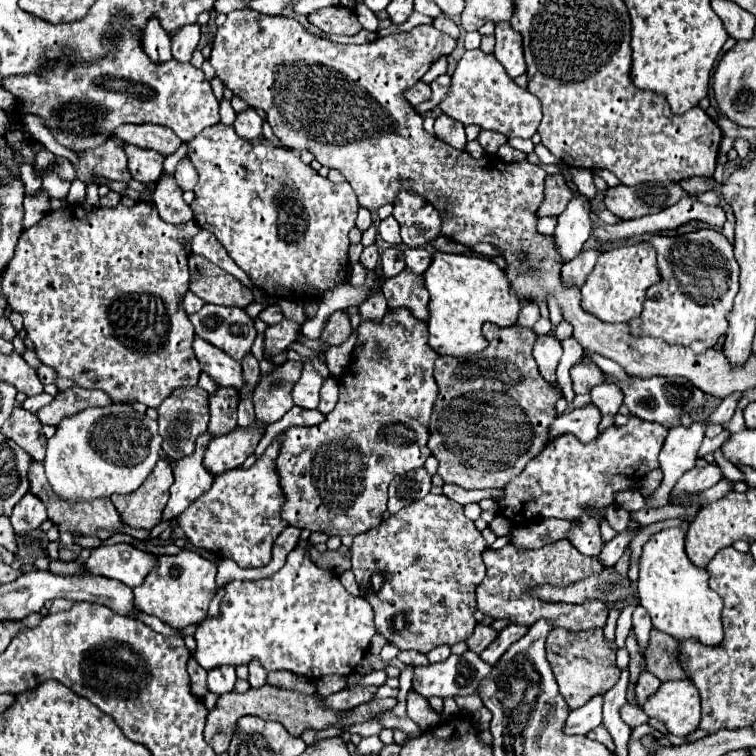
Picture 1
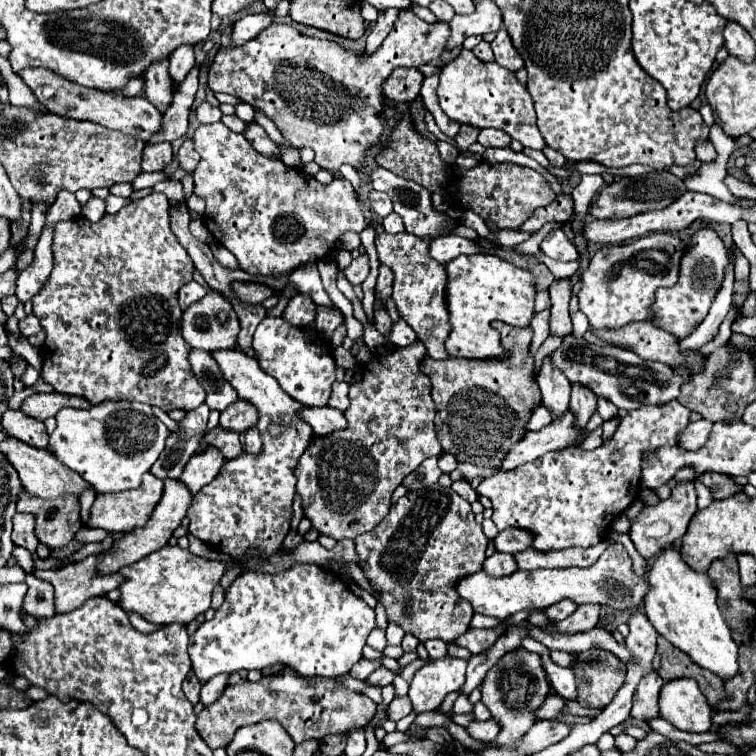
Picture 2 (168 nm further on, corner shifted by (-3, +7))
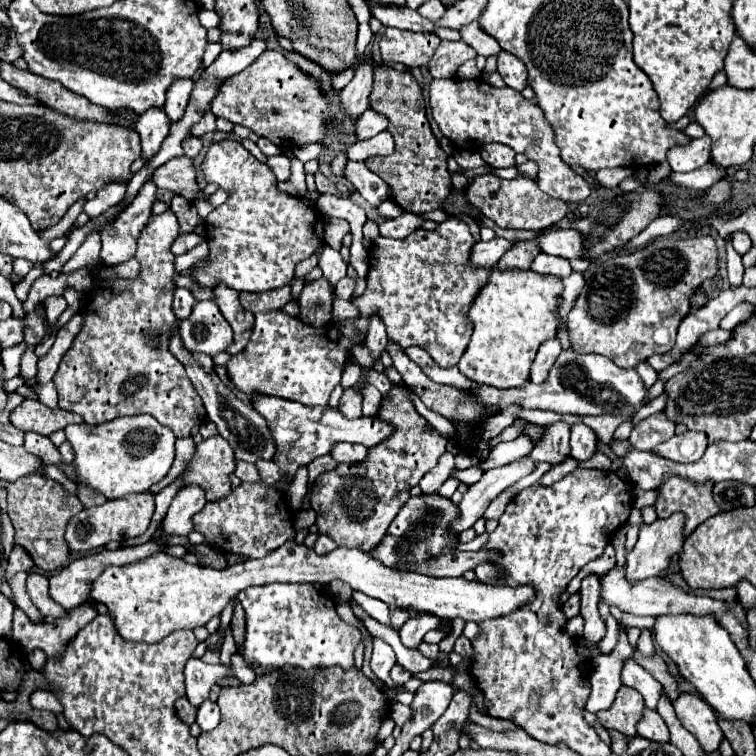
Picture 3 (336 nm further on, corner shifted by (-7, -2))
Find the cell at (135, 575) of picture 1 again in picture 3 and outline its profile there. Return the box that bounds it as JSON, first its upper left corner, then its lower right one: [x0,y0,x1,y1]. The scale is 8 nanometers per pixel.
[14,600,96,656]

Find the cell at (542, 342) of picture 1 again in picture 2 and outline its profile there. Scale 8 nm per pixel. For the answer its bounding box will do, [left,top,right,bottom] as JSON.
[536,357,570,419]

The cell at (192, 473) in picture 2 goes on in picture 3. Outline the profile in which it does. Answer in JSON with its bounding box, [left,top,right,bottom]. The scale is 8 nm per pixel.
[162,486,208,536]

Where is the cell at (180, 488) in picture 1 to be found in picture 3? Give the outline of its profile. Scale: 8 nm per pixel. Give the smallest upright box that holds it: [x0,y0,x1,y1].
[50,524,166,610]

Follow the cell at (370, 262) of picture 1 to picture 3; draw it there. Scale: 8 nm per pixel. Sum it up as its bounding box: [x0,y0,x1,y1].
[336,276,356,300]

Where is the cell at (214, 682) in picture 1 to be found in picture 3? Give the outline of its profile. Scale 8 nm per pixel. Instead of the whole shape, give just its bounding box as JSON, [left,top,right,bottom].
[196,700,220,732]

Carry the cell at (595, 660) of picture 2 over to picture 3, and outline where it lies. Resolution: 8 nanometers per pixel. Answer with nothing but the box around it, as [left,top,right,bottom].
[596,686,644,736]

